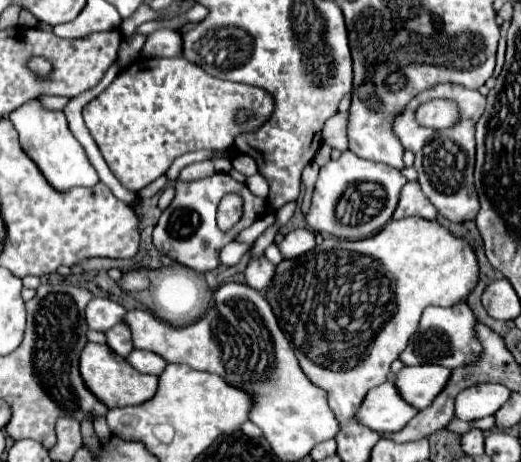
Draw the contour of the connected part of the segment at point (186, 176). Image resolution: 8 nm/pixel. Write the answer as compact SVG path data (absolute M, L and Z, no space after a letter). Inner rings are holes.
M201 161L201 163L187 165L187 167L181 171L179 179L183 179L183 181L195 181L195 179L203 179L203 177L213 175L213 173L215 173L215 169L213 169L211 161Z

